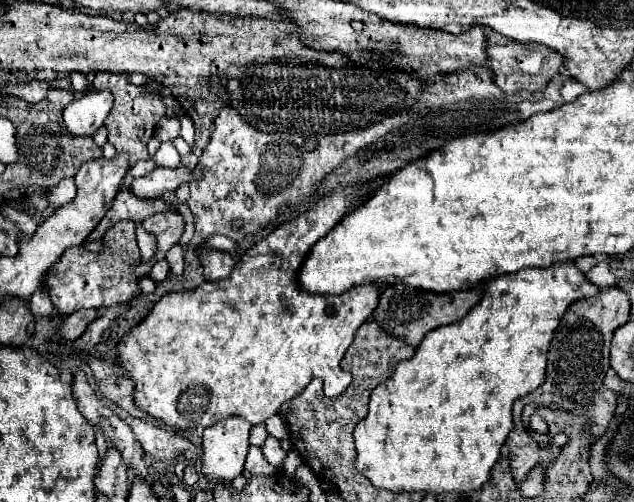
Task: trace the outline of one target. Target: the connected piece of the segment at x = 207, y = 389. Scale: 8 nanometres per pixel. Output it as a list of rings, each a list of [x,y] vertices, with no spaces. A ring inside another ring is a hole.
[[[355,183],[355,185],[347,185],[347,187],[337,187],[331,195],[319,199],[313,211],[307,211],[307,213],[299,215],[297,219],[291,219],[291,221],[275,227],[265,239],[261,239],[259,243],[255,243],[253,247],[249,247],[249,249],[241,255],[241,259],[237,261],[231,277],[227,277],[227,279],[223,279],[223,281],[215,281],[215,283],[203,283],[201,287],[197,287],[197,289],[193,289],[193,291],[181,291],[181,293],[167,293],[167,295],[163,295],[163,297],[153,305],[153,309],[147,313],[147,317],[145,317],[141,323],[137,323],[129,333],[125,333],[125,337],[123,337],[123,339],[119,341],[119,345],[115,347],[117,365],[125,371],[125,375],[127,375],[127,377],[133,381],[133,385],[135,385],[135,389],[133,389],[133,403],[135,403],[135,407],[141,409],[141,411],[145,411],[147,415],[151,415],[151,417],[155,417],[155,419],[161,419],[165,425],[169,425],[169,427],[173,427],[173,429],[185,431],[185,429],[205,429],[205,427],[211,427],[211,425],[215,425],[217,421],[227,419],[227,417],[243,417],[243,419],[247,419],[251,425],[259,425],[259,423],[263,423],[265,419],[273,417],[285,401],[289,401],[289,399],[293,399],[295,395],[299,395],[299,393],[307,387],[307,383],[309,383],[311,379],[315,379],[315,377],[323,379],[323,383],[325,383],[325,397],[329,397],[329,399],[339,397],[339,395],[349,387],[349,383],[351,383],[351,373],[345,373],[345,371],[339,367],[339,363],[341,363],[347,347],[351,345],[357,329],[373,315],[373,311],[375,311],[375,307],[377,307],[377,303],[379,303],[379,295],[381,295],[379,285],[361,285],[361,287],[357,285],[357,287],[349,289],[347,293],[341,293],[339,297],[333,297],[333,295],[309,295],[309,293],[305,293],[305,291],[299,289],[299,285],[297,285],[295,279],[297,279],[297,271],[299,271],[305,255],[307,255],[309,249],[313,247],[313,243],[315,243],[317,239],[321,239],[323,235],[327,235],[327,233],[343,219],[343,215],[347,215],[357,203],[365,201],[371,191],[373,191],[373,189],[371,189],[369,183]]]

